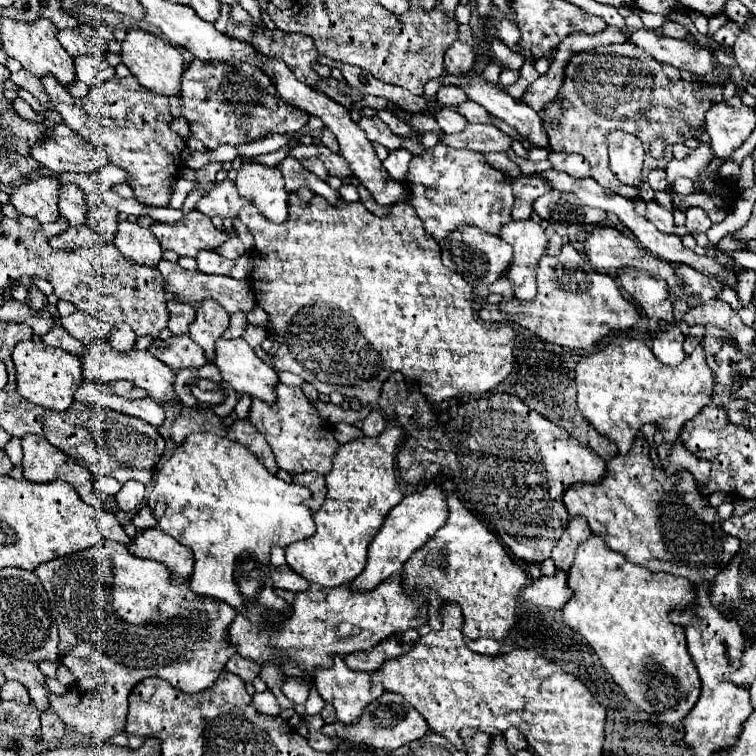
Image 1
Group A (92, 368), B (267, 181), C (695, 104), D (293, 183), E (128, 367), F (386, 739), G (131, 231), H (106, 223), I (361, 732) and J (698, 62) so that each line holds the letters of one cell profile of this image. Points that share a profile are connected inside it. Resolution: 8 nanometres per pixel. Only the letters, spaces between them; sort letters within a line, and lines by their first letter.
A E
B
C
D
F I
G
H
J

